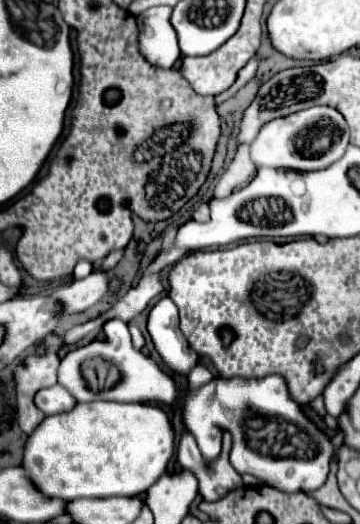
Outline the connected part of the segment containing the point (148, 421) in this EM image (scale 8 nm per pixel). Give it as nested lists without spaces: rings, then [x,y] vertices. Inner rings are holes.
[[[87,402],[77,404],[69,412],[47,416],[27,438],[21,468],[27,472],[35,488],[47,498],[111,498],[111,496],[143,496],[147,488],[167,470],[173,454],[173,428],[163,410],[143,404],[123,402]]]

